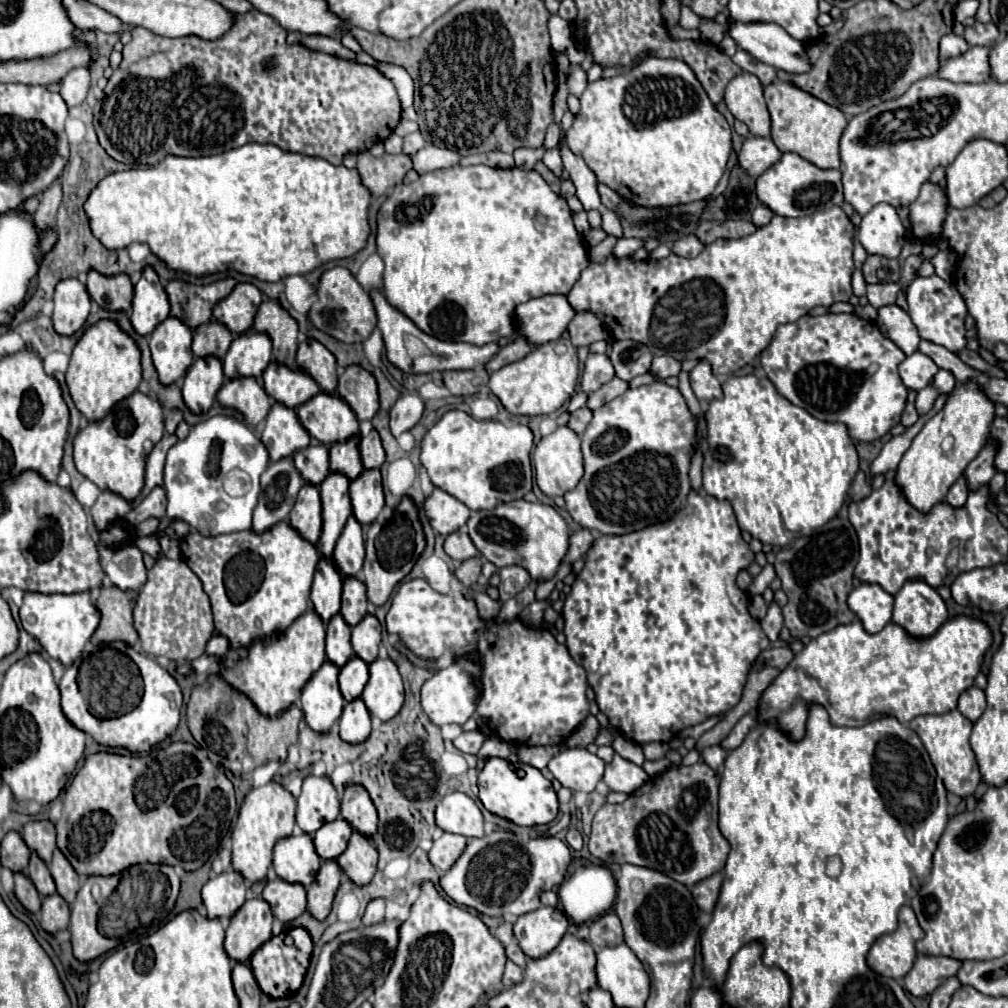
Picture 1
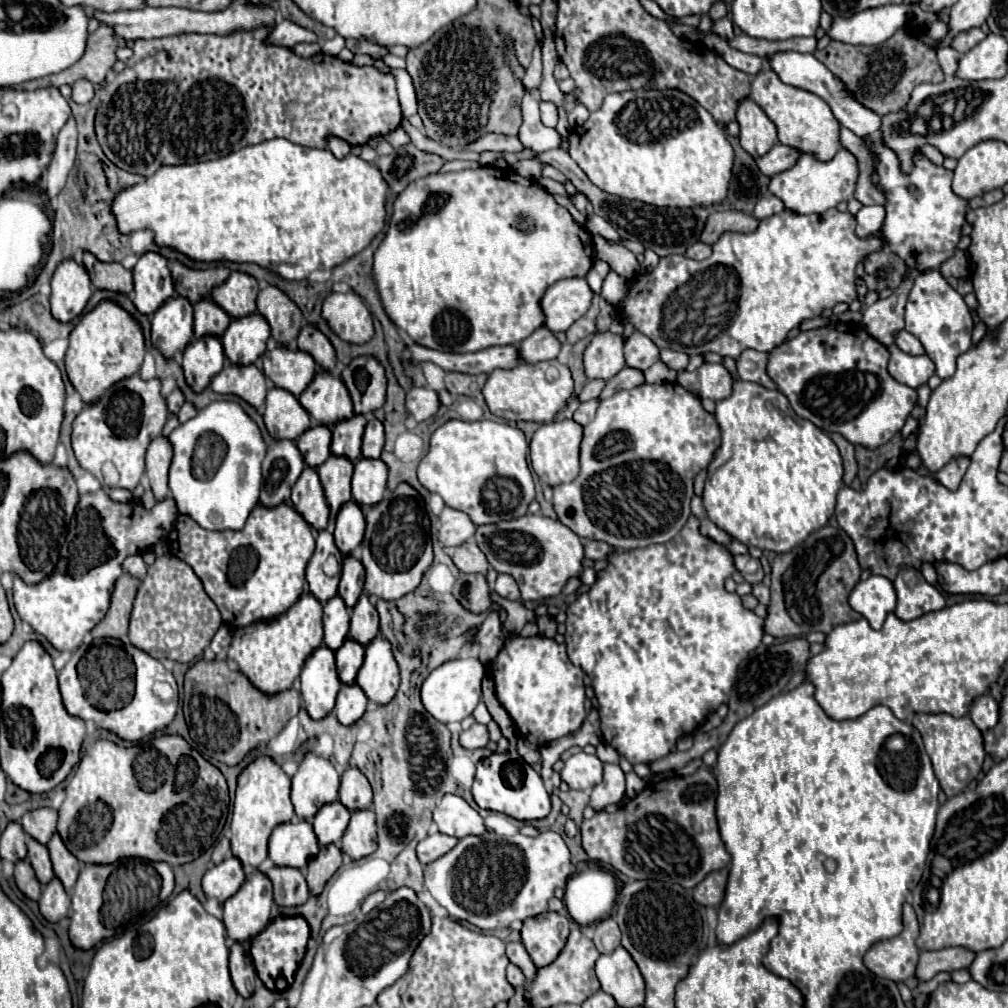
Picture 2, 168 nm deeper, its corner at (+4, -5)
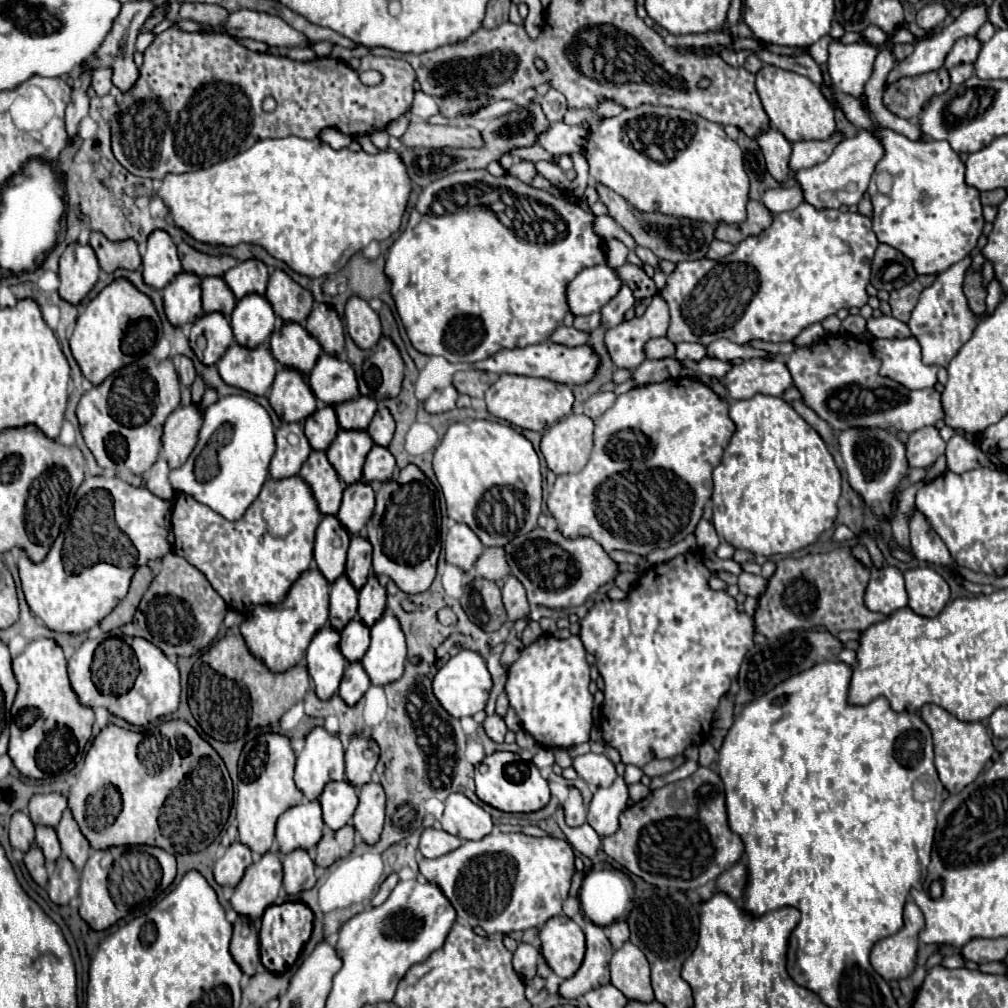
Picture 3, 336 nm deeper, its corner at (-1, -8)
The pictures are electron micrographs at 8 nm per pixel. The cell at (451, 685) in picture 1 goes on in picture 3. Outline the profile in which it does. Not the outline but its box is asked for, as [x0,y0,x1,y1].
[433,649,491,719]

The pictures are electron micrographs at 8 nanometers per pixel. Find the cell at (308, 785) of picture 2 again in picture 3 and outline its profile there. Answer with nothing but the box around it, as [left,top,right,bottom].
[295,727,345,801]

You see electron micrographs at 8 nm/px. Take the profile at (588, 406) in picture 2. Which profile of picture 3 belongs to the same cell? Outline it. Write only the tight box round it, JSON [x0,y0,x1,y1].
[585,391,617,419]

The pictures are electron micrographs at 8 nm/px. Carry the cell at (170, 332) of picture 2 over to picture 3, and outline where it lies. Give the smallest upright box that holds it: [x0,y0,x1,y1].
[163,273,201,327]

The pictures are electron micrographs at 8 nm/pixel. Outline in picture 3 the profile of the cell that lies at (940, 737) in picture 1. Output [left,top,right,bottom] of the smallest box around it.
[919,705,993,795]

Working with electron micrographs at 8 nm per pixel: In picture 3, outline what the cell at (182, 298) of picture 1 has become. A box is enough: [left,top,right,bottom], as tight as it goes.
[179,243,237,279]

